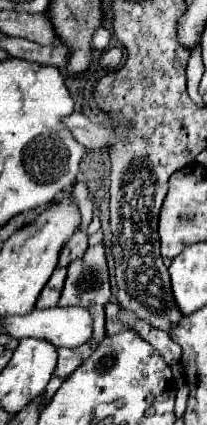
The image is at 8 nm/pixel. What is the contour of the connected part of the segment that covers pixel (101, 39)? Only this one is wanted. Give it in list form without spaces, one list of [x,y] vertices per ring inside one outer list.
[[[99,28],[99,30],[95,30],[95,34],[93,34],[93,38],[91,38],[91,46],[101,52],[101,50],[105,50],[105,48],[109,46],[109,38],[111,38],[109,30]]]

